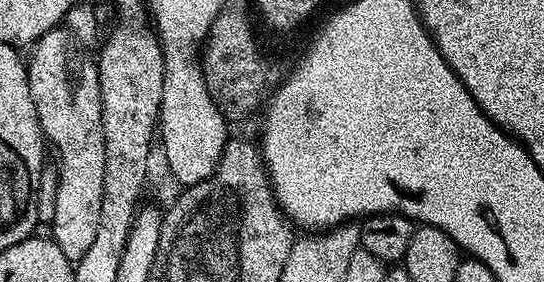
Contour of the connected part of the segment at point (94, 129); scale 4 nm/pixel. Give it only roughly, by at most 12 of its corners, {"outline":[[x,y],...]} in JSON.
{"outline":[[68,32],[27,57],[52,152],[52,240],[76,263],[95,243],[105,174],[96,68],[76,81]]}

